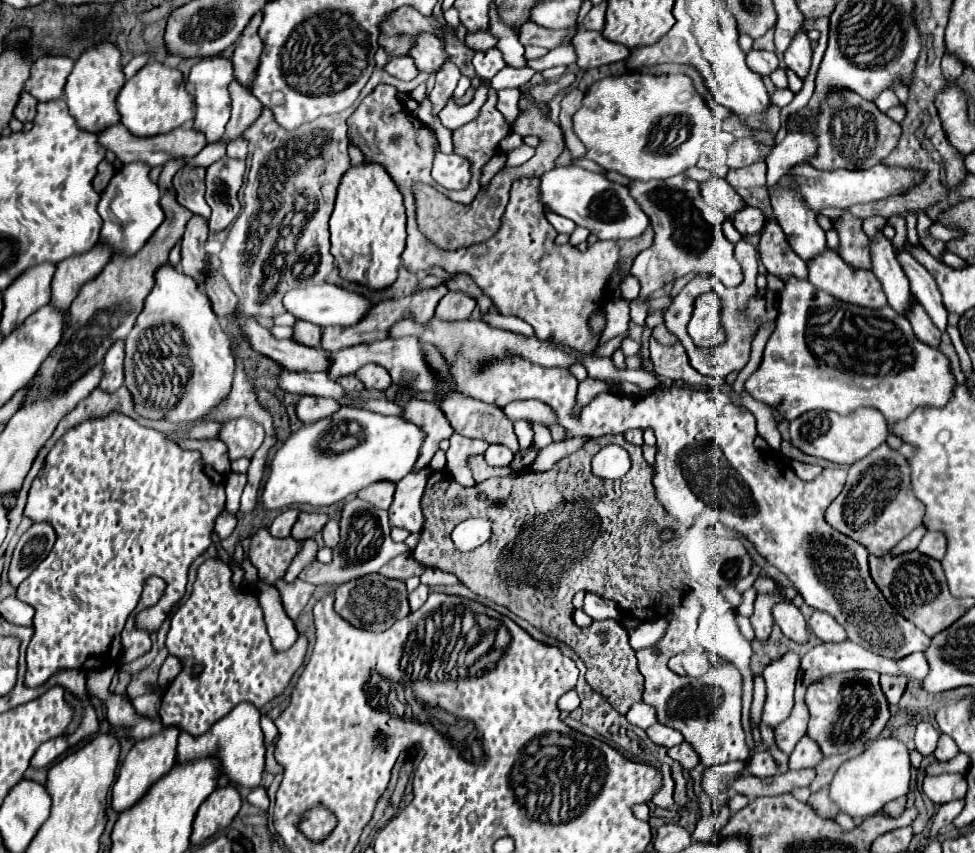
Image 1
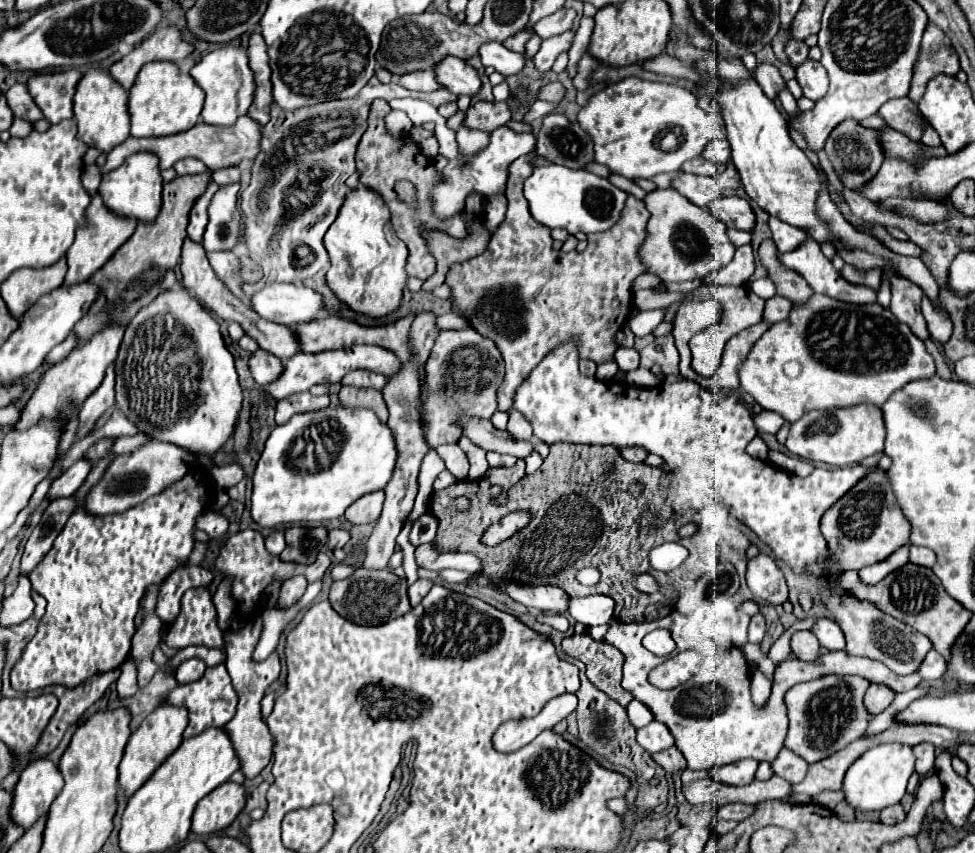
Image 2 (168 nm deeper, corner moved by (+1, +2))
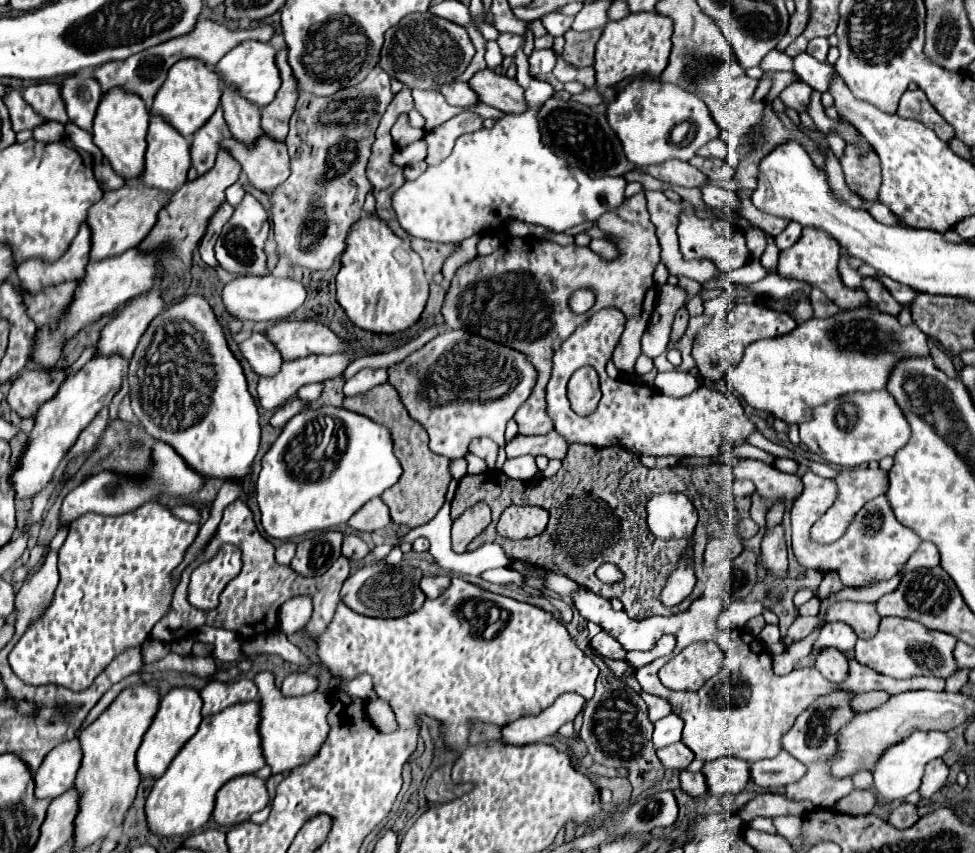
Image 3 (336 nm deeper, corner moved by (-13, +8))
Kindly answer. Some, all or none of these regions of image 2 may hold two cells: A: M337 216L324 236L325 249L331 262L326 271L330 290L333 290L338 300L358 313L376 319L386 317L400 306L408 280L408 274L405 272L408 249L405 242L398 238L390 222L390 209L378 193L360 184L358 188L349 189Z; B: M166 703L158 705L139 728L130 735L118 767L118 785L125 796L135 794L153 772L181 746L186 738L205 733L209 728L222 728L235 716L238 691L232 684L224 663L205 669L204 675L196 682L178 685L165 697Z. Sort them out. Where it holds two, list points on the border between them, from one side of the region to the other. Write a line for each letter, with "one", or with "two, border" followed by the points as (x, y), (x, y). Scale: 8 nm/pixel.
A: one
B: two, border (165, 703), (183, 706), (187, 710), (187, 725), (181, 735), (183, 739)

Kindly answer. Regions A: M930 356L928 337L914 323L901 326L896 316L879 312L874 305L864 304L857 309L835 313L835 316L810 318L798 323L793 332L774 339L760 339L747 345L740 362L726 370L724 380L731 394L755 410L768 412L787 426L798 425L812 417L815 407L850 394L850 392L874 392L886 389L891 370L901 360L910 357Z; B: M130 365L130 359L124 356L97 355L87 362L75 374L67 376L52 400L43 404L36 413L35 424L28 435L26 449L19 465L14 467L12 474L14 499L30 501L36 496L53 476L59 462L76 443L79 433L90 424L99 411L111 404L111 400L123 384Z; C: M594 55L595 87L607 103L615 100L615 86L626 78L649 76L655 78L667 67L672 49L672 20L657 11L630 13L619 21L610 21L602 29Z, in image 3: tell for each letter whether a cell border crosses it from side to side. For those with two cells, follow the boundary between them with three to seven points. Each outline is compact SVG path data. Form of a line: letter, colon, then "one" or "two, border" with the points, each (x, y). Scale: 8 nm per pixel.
A: one
B: one
C: one

